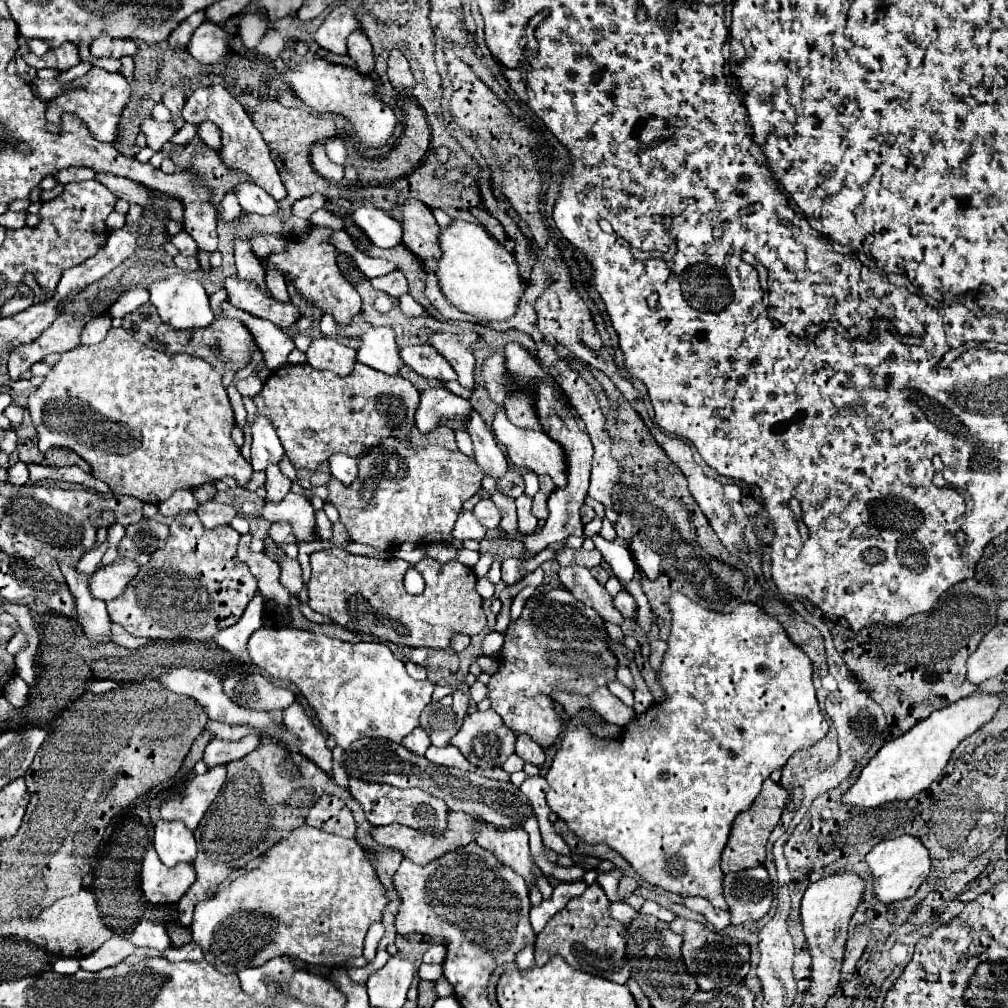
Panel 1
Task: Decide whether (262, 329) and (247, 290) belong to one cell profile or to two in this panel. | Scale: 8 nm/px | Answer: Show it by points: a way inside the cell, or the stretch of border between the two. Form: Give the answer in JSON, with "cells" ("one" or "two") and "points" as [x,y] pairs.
{"cells":"two","points":[[233,306],[248,312],[252,316],[256,316],[256,318],[268,320],[268,322],[272,322],[272,324],[282,329]]}

